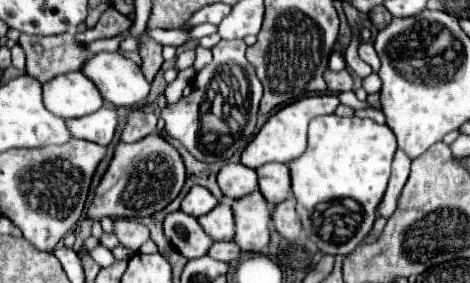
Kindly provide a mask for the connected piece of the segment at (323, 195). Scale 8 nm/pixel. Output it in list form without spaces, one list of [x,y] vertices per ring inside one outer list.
[[[334,113],[312,119],[308,149],[288,163],[288,169],[302,227],[322,253],[350,255],[370,233],[376,207],[390,179],[394,153],[396,137],[388,125],[360,117],[338,117]]]

